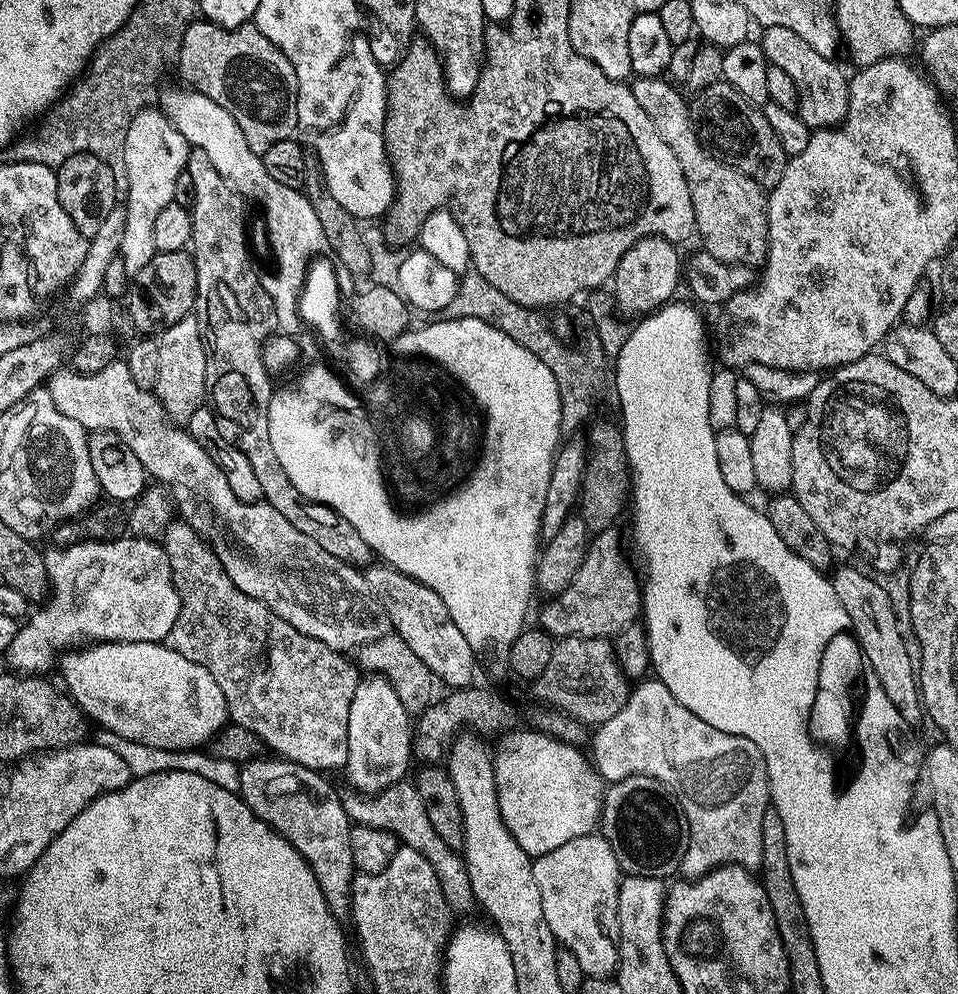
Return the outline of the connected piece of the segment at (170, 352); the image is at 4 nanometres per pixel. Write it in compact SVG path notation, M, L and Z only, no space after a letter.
M195 314L183 316L174 326L165 328L156 340L158 346L158 378L154 389L160 405L166 410L173 424L187 425L194 410L205 407L206 393L206 350L200 319Z

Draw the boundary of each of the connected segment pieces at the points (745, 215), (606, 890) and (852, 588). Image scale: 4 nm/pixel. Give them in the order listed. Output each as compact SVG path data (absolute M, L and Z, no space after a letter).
M636 76L630 87L634 98L638 98L638 106L646 110L658 134L662 134L662 142L674 150L674 158L678 158L678 166L682 166L682 174L686 174L690 202L694 202L695 235L698 240L700 236L704 243L701 244L703 251L714 254L714 258L727 264L763 265L768 254L768 198L765 189L742 169L706 150L692 124L689 101L686 96L684 100L675 83L659 76Z
M603 834L576 836L570 842L562 842L562 846L558 846L556 850L533 859L532 869L534 882L538 882L538 890L542 894L542 914L546 914L546 926L550 926L554 938L563 948L570 950L574 958L578 958L585 977L611 977L617 969L617 941L604 933L600 920L612 922L616 919L622 873L610 842L606 842Z
M838 568L831 573L830 579L834 594L838 594L838 602L850 606L852 632L860 644L860 653L868 661L868 666L874 670L882 690L886 690L886 698L894 702L898 714L902 714L909 726L919 725L922 720L922 701L918 668L910 660L909 641L905 633L900 632L898 628L898 618L895 617L895 610L890 604L886 590L880 585L879 579L871 580L866 573L859 572L856 568Z

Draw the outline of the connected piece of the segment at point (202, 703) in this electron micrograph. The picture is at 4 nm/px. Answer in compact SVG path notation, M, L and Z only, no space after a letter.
M92 642L65 651L59 657L59 668L63 687L89 721L97 720L106 731L148 748L177 754L203 749L230 720L222 686L214 682L214 674L182 658L164 642Z

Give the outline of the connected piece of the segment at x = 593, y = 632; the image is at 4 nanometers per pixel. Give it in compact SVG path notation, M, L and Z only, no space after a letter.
M615 527L606 528L591 537L588 553L578 566L578 574L558 595L551 597L540 612L539 627L553 638L581 636L582 638L614 638L637 619L642 608L642 588L638 576L628 569L620 553L620 536Z

